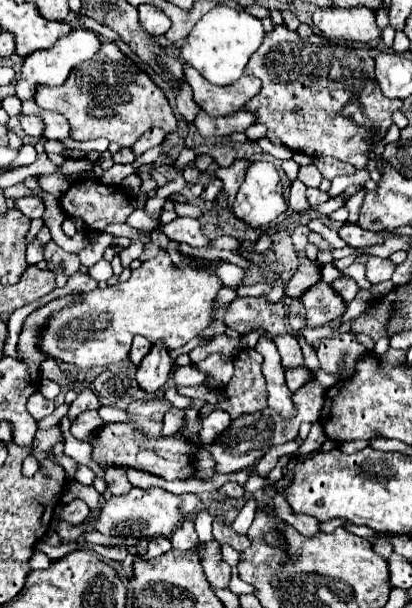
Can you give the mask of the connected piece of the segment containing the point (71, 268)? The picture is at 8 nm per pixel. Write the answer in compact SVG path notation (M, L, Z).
M70 253L70 255L66 255L66 265L64 265L64 269L60 269L60 271L54 271L54 273L56 273L56 275L58 275L58 273L72 275L72 273L76 273L78 269L80 269L80 259L78 259L78 255Z

